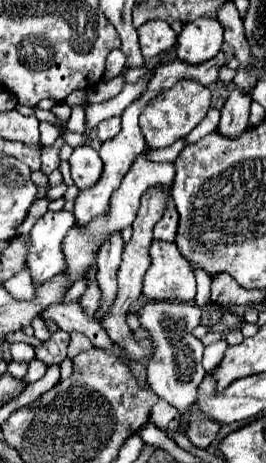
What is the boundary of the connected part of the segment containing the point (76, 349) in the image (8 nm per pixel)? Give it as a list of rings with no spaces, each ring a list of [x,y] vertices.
[[[71,332],[71,342],[69,342],[67,356],[69,356],[69,358],[75,358],[79,352],[85,352],[85,350],[89,350],[89,346],[93,346],[93,344],[89,342],[89,338],[85,338],[85,334]]]

